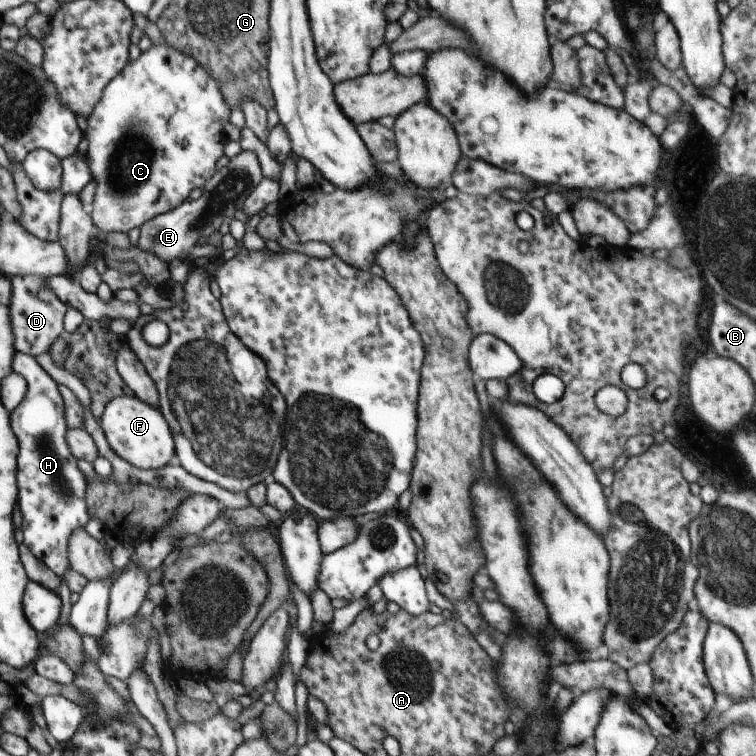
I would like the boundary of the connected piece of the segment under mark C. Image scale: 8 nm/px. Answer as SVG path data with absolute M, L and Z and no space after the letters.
M154 44L145 52L141 52L137 60L130 60L126 67L104 89L101 100L93 107L92 113L86 122L85 138L88 140L88 152L85 157L92 176L96 183L96 195L94 196L94 211L92 214L93 224L97 226L102 236L109 232L121 232L127 234L136 227L141 227L147 221L156 216L172 211L181 203L188 200L189 194L196 188L203 188L205 183L217 172L216 163L224 155L226 137L224 135L224 124L229 122L231 110L221 94L220 83L216 82L207 74L207 71L195 61L189 54L174 49L172 45Z

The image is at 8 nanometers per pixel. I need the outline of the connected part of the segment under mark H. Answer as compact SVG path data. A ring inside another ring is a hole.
M18 352L13 357L13 370L24 378L28 384L28 394L21 405L13 412L13 432L17 433L21 444L20 471L18 472L18 489L20 499L18 506L22 511L22 534L24 545L34 554L34 557L44 566L50 568L58 577L69 568L68 546L69 537L77 527L85 527L92 517L86 512L86 480L77 466L77 460L68 449L65 433L68 431L68 422L65 420L64 398L60 394L60 386L45 372L34 357Z

